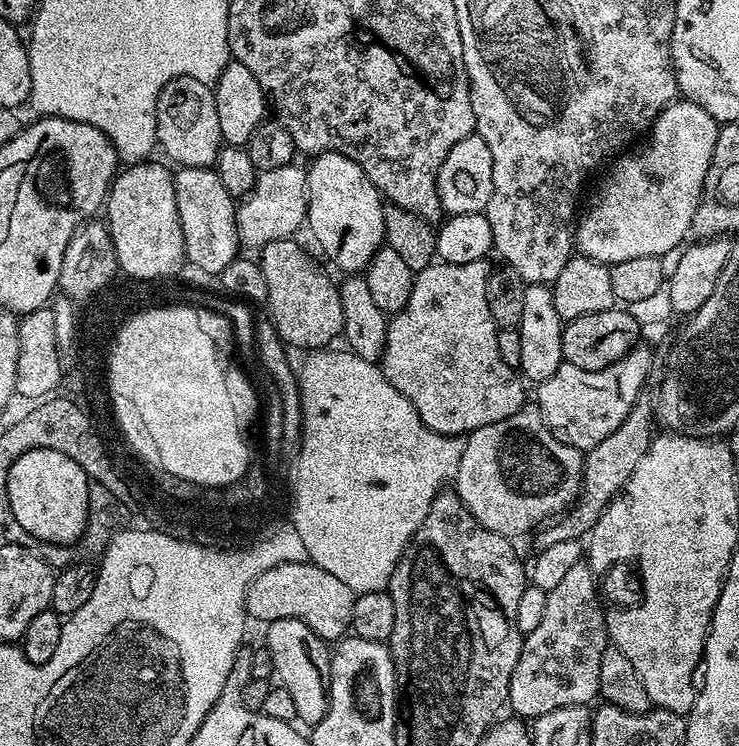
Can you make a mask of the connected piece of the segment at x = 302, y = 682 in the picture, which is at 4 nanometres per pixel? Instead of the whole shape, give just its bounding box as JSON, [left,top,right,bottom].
[263,617,332,726]

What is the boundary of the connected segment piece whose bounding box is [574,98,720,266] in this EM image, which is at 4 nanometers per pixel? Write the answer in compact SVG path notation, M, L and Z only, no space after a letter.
M677 98L664 107L647 133L645 144L641 148L633 147L611 161L612 173L601 182L588 213L585 216L583 213L575 225L575 247L591 260L609 266L630 258L664 258L667 252L675 253L685 243L684 235L687 237L692 231L694 210L698 210L700 195L704 193L706 174L710 170L710 158L719 132L717 120L694 102Z

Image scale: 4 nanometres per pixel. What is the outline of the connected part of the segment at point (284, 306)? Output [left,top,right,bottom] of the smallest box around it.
[258,239,344,350]

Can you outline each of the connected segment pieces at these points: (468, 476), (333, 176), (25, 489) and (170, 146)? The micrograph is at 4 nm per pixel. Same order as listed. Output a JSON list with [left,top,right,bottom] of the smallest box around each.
[[454,406,585,538],[306,152,385,274],[10,449,89,545],[156,76,222,168]]

